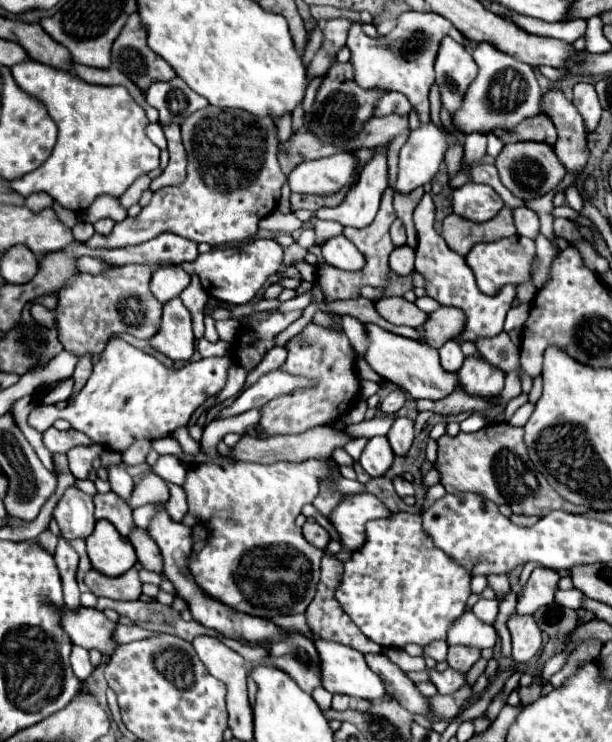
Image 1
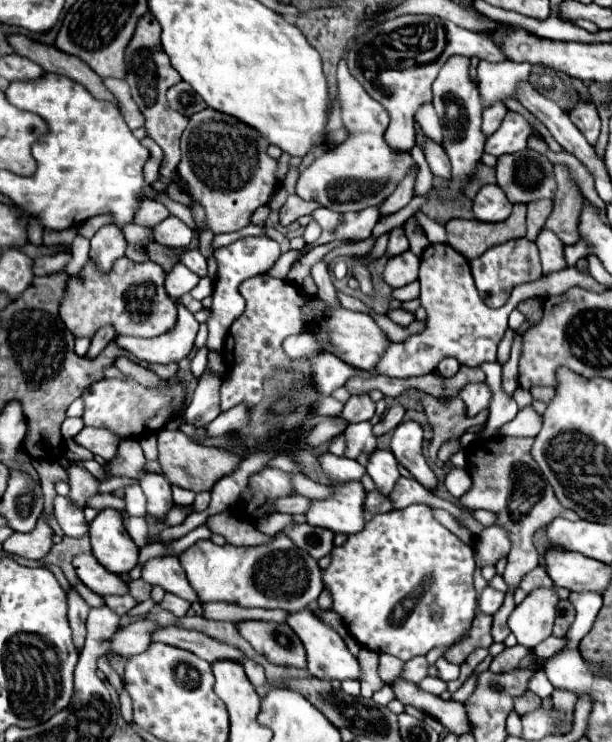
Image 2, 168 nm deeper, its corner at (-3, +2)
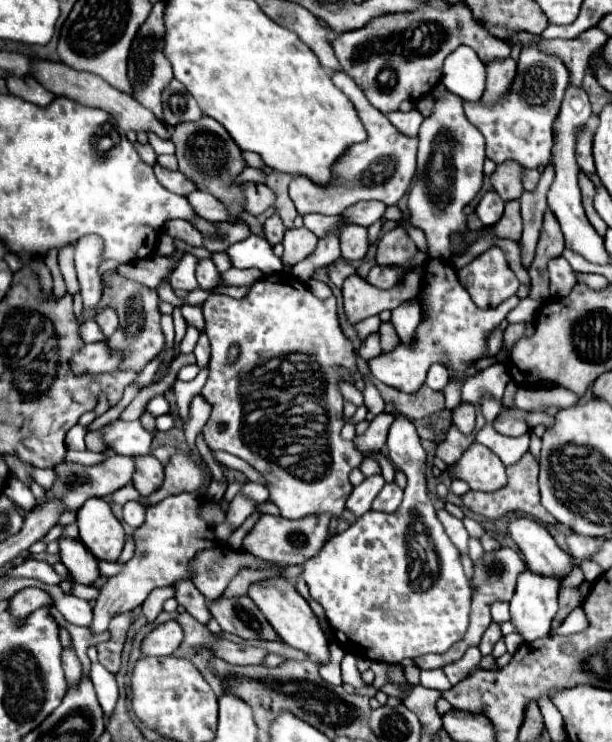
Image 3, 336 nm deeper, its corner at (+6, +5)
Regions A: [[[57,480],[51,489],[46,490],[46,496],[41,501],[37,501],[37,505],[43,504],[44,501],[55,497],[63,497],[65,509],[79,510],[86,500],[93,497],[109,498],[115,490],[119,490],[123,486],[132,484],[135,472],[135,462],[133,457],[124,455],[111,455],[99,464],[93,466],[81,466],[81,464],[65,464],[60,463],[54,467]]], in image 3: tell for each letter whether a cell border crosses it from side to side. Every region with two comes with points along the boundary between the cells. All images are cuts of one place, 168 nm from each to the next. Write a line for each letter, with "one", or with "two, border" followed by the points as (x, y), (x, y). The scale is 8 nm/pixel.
A: one

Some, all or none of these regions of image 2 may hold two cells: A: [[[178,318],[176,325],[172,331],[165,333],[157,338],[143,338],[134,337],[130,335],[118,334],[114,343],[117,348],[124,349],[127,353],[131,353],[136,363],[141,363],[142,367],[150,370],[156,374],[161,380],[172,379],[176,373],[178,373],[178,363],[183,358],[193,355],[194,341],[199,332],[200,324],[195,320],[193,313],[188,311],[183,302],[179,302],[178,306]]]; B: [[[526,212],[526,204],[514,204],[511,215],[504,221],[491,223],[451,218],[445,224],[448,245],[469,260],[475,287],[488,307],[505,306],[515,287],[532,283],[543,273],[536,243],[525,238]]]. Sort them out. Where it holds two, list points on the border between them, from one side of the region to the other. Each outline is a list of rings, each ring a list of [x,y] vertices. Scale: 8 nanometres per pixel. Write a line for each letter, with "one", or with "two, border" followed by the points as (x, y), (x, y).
A: two, border (141, 363), (168, 363), (171, 361), (176, 363)
B: two, border (524, 238), (513, 238), (494, 244), (469, 261)

